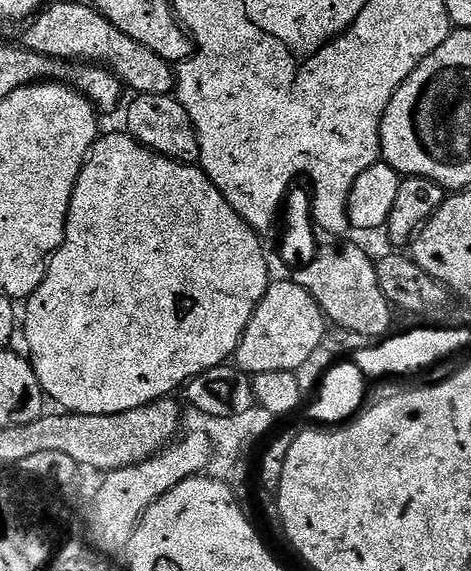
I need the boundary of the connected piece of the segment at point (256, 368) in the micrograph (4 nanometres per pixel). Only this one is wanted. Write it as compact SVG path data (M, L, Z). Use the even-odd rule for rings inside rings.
M295 281L270 282L263 301L255 309L245 335L237 346L236 366L250 376L271 373L272 370L300 372L300 367L309 363L311 353L315 353L315 349L326 342L325 327L325 315L305 287Z

